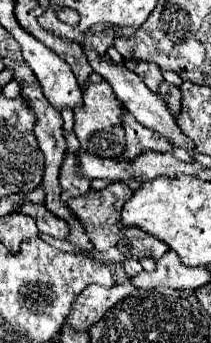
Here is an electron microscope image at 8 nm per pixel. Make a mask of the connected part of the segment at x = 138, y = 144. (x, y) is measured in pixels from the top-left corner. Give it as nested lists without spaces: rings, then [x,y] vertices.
[[[128,111],[122,115],[124,131],[126,131],[126,151],[122,157],[136,157],[142,153],[142,149],[152,151],[170,151],[172,143],[166,141],[166,137],[160,137],[158,133],[152,133],[148,127],[140,125]]]

